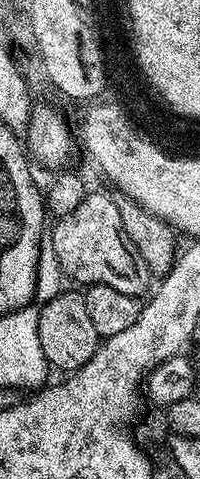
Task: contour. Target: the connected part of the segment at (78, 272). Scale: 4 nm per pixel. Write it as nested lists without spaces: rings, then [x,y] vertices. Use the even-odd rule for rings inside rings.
[[[93,190],[67,217],[55,220],[56,228],[50,231],[50,242],[58,257],[60,267],[69,280],[77,279],[83,285],[110,285],[110,289],[118,289],[118,293],[126,293],[137,297],[143,296],[147,289],[150,276],[146,269],[146,261],[142,261],[142,253],[134,249],[134,241],[126,237],[126,229],[122,229],[122,217],[118,213],[118,205],[110,194]]]

